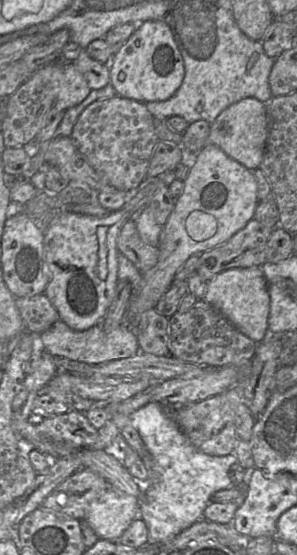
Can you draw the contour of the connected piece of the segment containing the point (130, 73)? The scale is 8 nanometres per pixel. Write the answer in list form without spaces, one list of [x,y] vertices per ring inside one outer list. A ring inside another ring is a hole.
[[[148,20],[138,24],[129,40],[109,64],[110,84],[117,96],[141,103],[165,101],[181,86],[185,67],[170,27],[163,21]]]

